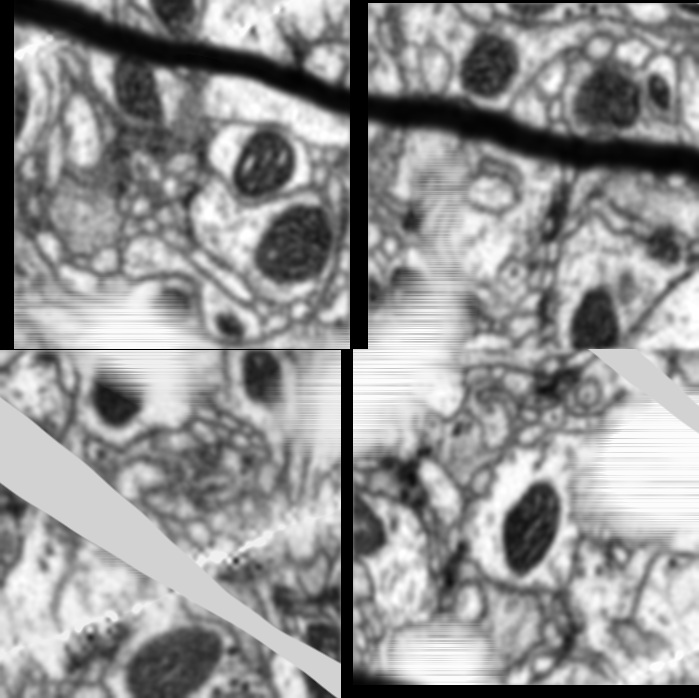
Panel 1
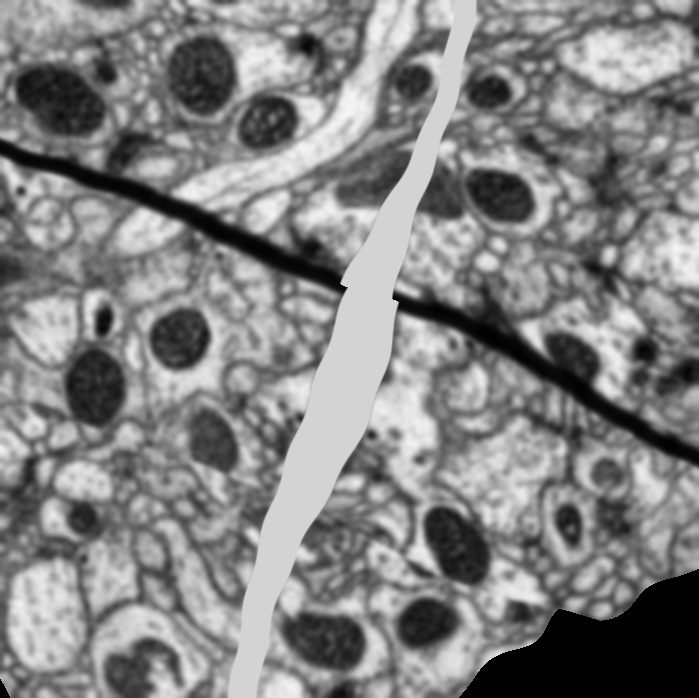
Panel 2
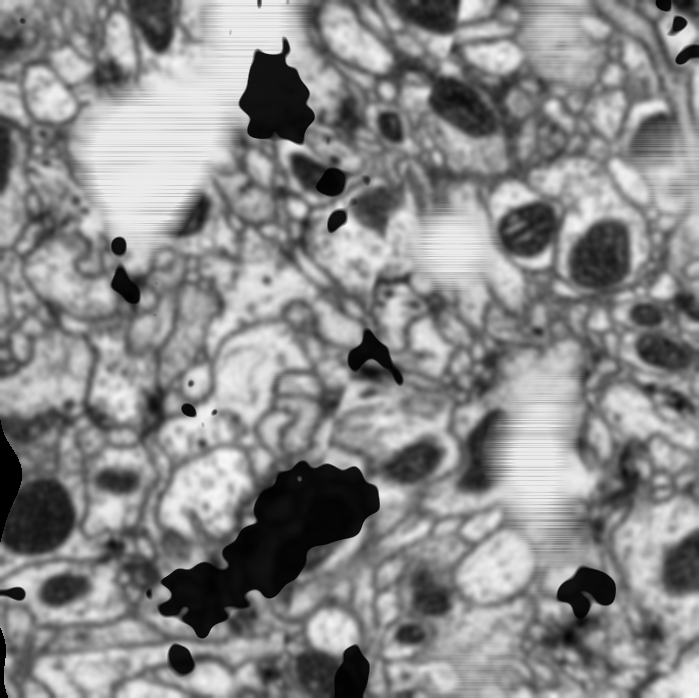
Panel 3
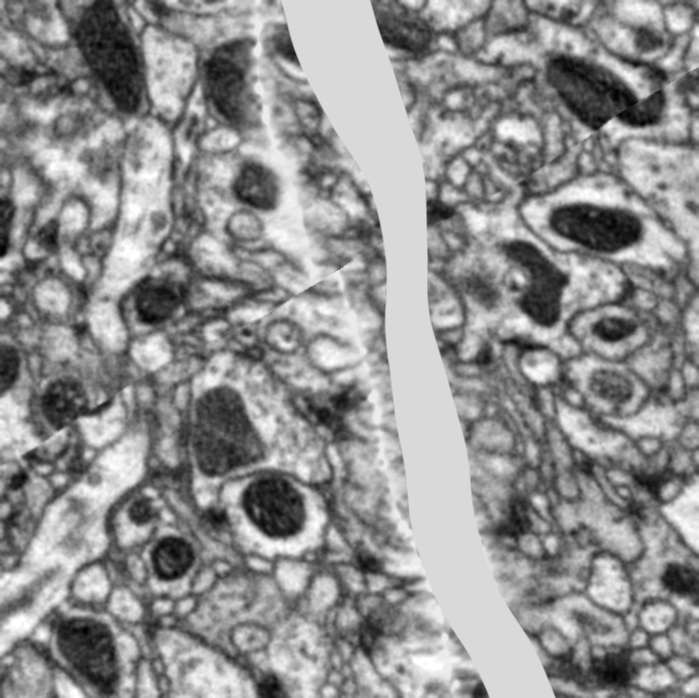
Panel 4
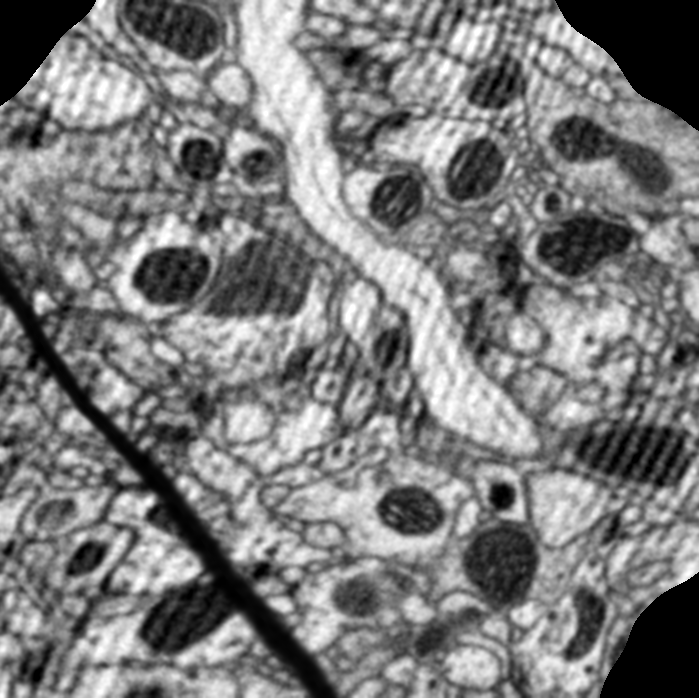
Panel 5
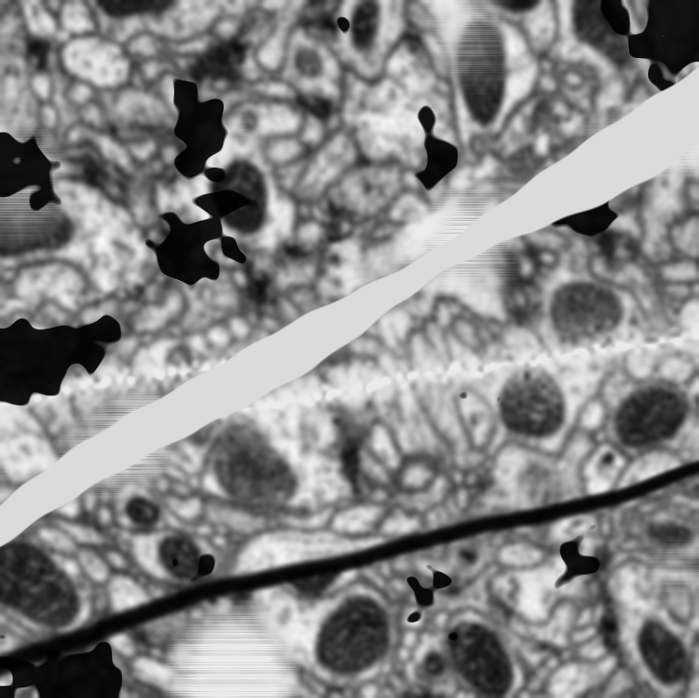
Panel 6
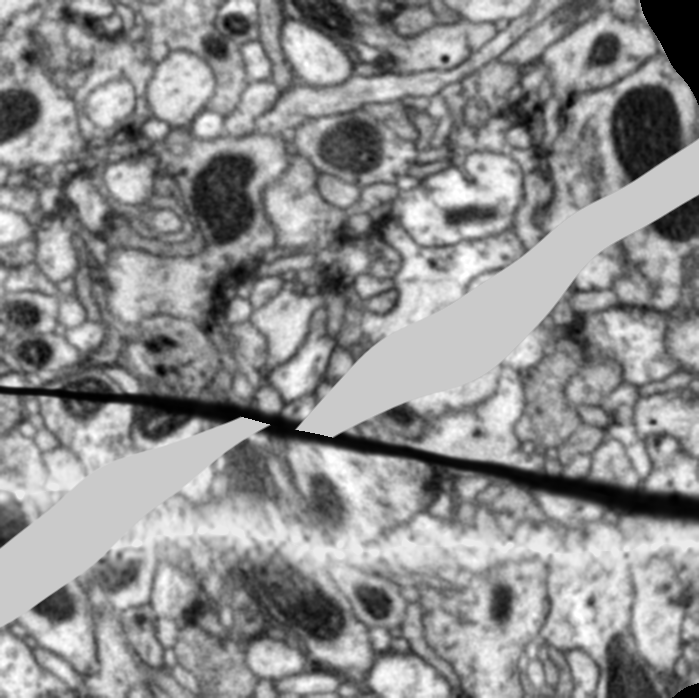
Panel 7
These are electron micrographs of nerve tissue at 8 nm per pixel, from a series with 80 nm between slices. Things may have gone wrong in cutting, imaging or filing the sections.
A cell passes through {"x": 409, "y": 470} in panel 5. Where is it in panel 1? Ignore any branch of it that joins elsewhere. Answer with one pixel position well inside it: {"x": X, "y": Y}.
{"x": 489, "y": 66}

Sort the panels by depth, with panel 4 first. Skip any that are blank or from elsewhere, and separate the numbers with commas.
4, 5, 2, 6, 1, 3, 7

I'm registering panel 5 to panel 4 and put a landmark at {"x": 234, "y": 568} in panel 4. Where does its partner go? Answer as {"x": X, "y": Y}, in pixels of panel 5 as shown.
{"x": 154, "y": 196}

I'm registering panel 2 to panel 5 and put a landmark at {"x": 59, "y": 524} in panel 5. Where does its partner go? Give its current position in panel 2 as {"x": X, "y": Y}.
{"x": 599, "y": 486}

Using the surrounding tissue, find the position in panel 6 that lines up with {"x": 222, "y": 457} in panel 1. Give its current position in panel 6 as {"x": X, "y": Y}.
{"x": 567, "y": 103}

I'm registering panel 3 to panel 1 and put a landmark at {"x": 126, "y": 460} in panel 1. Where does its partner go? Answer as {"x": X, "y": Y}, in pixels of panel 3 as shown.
{"x": 168, "y": 488}

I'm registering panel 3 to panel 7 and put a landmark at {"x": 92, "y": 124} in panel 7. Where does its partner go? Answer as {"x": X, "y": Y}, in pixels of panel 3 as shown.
{"x": 594, "y": 547}

